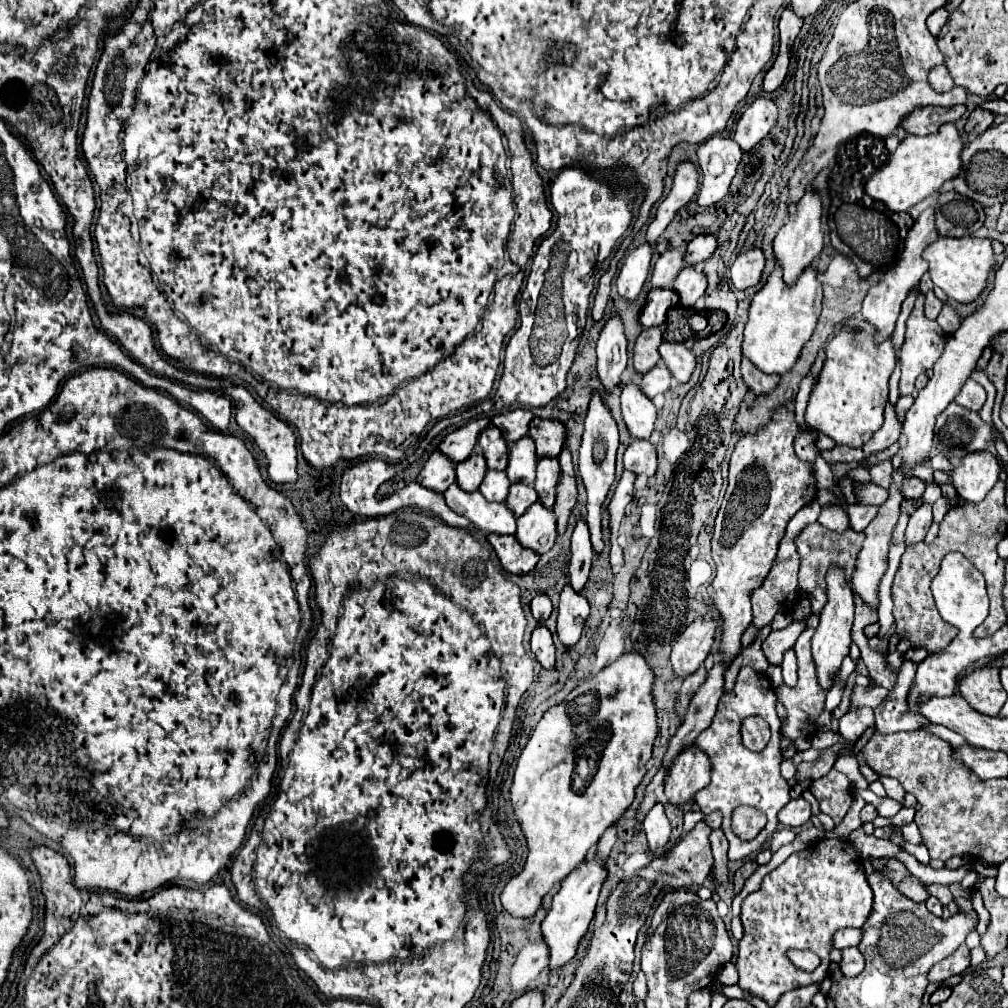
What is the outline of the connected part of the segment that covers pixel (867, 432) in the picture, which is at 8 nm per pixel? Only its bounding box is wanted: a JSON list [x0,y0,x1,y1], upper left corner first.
[806,324,896,448]

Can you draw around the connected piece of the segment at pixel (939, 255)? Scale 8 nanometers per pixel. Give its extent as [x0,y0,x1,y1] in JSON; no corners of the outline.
[924,236,994,304]

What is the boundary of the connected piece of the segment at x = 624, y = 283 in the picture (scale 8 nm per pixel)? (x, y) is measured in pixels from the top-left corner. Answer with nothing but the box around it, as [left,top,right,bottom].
[616,242,654,300]

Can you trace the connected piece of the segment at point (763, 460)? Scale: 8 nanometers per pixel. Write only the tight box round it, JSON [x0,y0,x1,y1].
[712,408,816,666]

